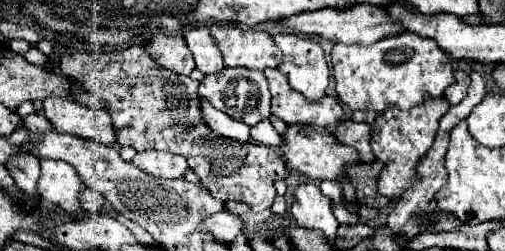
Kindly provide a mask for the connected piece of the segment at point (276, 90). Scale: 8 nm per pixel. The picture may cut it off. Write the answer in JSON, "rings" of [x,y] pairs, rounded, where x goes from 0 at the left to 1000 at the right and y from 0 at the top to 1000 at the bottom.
{"rings":[[[549,275],[521,283],[537,363],[537,450],[572,498],[600,498],[600,506],[636,506],[648,522],[663,522],[675,490],[679,434],[663,386],[636,394],[636,410],[612,410],[600,378],[580,363]]]}

